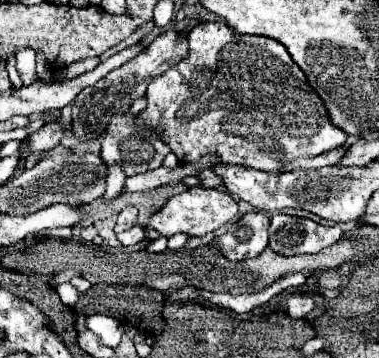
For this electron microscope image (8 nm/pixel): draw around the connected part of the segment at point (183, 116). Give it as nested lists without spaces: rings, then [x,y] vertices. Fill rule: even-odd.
[[[200,22],[188,32],[188,44],[190,56],[152,80],[146,90],[148,104],[136,118],[136,128],[146,128],[160,136],[180,164],[214,154],[216,164],[226,162],[258,170],[276,170],[296,158],[316,158],[346,142],[348,134],[328,120],[324,102],[316,96],[304,72],[294,64],[288,50],[278,40],[242,36],[224,22]]]

